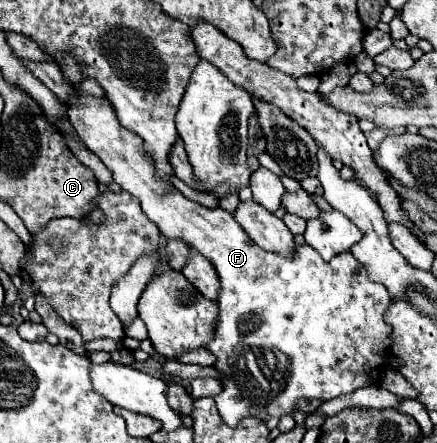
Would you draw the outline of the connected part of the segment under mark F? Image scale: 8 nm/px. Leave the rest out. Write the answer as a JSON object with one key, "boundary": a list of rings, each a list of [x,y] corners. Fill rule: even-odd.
{"boundary":[[[67,56],[61,64],[63,76],[77,88],[77,94],[69,100],[69,120],[75,126],[83,144],[101,158],[101,162],[113,172],[113,180],[141,202],[143,212],[167,238],[179,238],[195,246],[205,258],[215,266],[221,288],[217,294],[219,316],[215,320],[213,340],[207,342],[207,350],[217,358],[215,370],[221,374],[223,392],[215,396],[217,410],[221,418],[235,426],[239,420],[253,416],[257,420],[269,422],[271,418],[293,416],[297,412],[299,400],[333,400],[337,396],[349,394],[365,384],[379,384],[385,368],[383,354],[389,350],[391,326],[383,320],[391,296],[383,284],[369,280],[367,268],[355,260],[351,252],[335,256],[331,262],[323,262],[315,248],[309,244],[297,246],[293,256],[279,256],[277,252],[267,252],[253,244],[247,232],[235,222],[233,214],[215,208],[209,210],[197,202],[187,200],[171,184],[159,184],[153,178],[153,160],[143,150],[143,140],[131,130],[117,122],[113,106],[107,98],[91,98],[79,90],[83,80],[79,66]]]}

